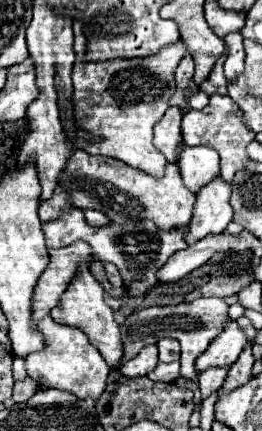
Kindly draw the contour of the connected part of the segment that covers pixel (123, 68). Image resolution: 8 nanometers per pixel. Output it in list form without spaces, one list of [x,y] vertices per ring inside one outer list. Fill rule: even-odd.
[[[75,20],[75,64],[73,64],[73,102],[77,110],[77,126],[81,132],[97,132],[101,142],[87,144],[77,140],[77,148],[89,154],[103,154],[117,158],[141,172],[155,178],[163,178],[167,160],[153,146],[153,126],[165,110],[175,92],[175,70],[187,52],[187,46],[177,40],[161,52],[145,58],[117,58],[103,62],[85,60],[87,38],[83,34],[83,22]]]

